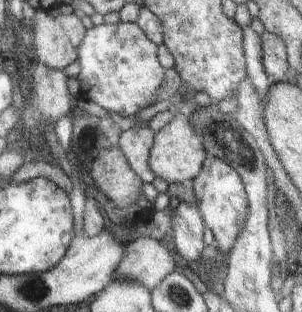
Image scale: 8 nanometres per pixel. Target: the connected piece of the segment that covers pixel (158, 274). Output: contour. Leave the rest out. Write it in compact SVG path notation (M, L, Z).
M140 237L127 245L127 254L115 271L118 281L140 281L155 290L176 269L172 254L164 245L150 237Z

